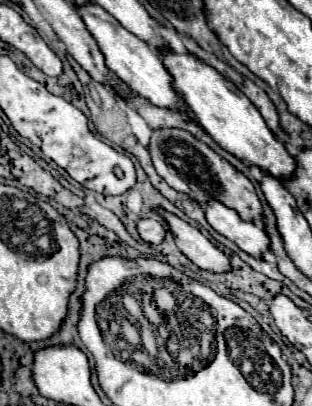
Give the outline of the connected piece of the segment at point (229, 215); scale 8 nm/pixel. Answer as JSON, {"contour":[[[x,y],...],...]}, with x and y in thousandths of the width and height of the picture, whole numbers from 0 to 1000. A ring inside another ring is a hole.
{"contour":[[[667,493],[667,502],[654,502],[654,527],[667,552],[699,576],[750,596],[788,626],[833,635],[840,616],[865,611],[865,591],[840,562],[808,547],[769,542],[769,532],[744,522],[744,512],[718,512],[718,502],[705,502],[699,493]]]}

